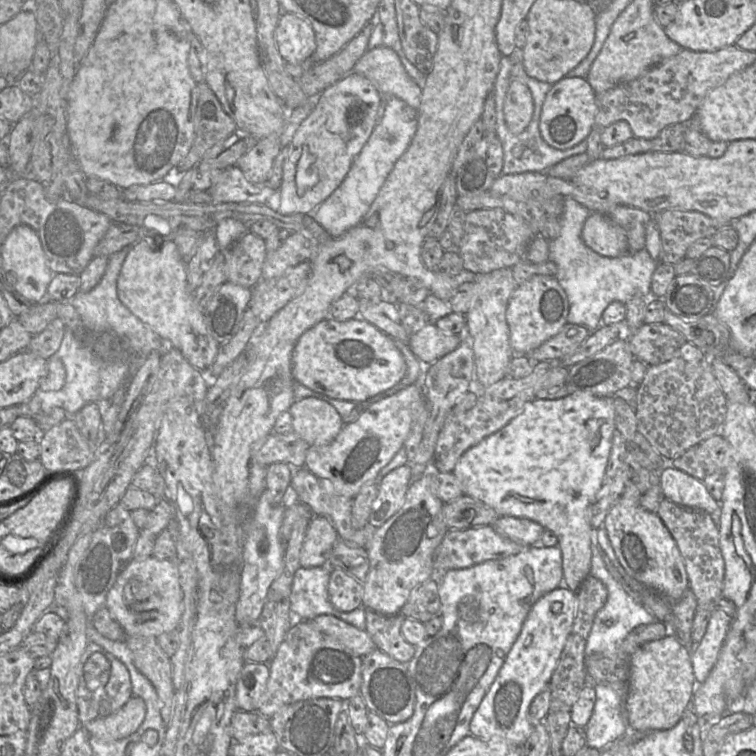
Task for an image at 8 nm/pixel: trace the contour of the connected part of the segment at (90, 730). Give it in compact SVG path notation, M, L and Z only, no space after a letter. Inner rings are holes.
M133 695L124 706L115 713L91 720L82 727L89 736L103 740L119 740L133 734L146 715L146 705L142 698Z

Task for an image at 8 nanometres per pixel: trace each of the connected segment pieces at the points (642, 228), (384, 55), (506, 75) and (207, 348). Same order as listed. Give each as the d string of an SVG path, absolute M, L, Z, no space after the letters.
M618 204L611 213L605 213L612 217L626 232L628 239L628 252L637 252L645 248L646 227L649 221L654 217L651 213L639 208Z
M381 45L366 50L353 71L369 79L383 97L395 96L413 108L419 108L422 89L407 74L393 49Z
M503 56L500 63L500 70L497 75L495 84L494 84L494 96L495 96L495 109L496 109L496 134L500 139L503 147L503 167L502 174L516 174L524 172L540 172L546 168L568 158L573 155L582 154L586 152L587 141L586 139L582 142L576 144L575 146L569 149L557 149L549 144L547 144L541 137L539 131L539 122L540 122L540 111L534 111L532 119L529 125L520 133L513 134L509 131L503 111L503 104L506 93L511 82L510 70L513 61L508 56Z
M139 239L124 260L117 281L120 301L165 342L176 348L196 369L203 372L213 363L219 348L205 323L187 284L186 263L173 241Z

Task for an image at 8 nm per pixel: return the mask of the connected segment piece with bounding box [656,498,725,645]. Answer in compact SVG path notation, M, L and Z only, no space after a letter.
M666 498L662 499L656 513L677 544L684 560L689 588L697 599L697 611L692 624L691 639L695 645L698 645L705 635L712 613L706 610L706 606L711 601L723 597L725 563L719 544L719 526L716 525L710 514L680 506Z

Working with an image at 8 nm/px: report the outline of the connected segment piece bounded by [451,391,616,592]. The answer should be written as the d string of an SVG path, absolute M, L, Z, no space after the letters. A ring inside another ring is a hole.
M576 391L558 399L534 399L525 404L523 410L499 431L481 440L469 448L457 461L451 473L458 480L463 495L474 497L492 507L500 516L527 518L539 523L545 530L552 531L557 539L557 546L562 554L563 584L573 592L578 591L582 582L590 573L592 558L592 531L590 525L590 504L602 486L612 446L615 426L614 396L597 397L584 391Z

